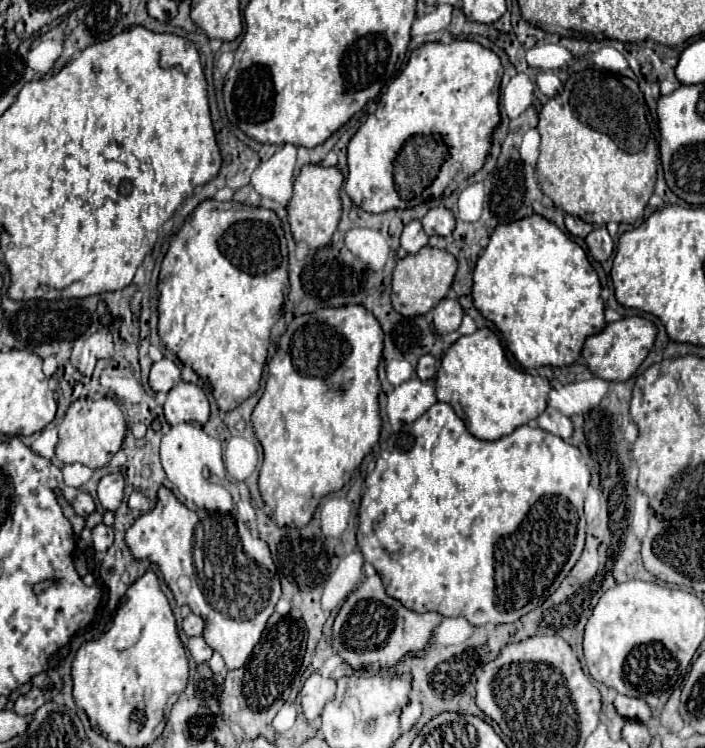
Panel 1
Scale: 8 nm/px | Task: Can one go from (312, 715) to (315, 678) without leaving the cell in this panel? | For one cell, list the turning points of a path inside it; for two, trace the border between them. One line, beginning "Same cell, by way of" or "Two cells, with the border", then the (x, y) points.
Same cell, by way of (313, 697)

